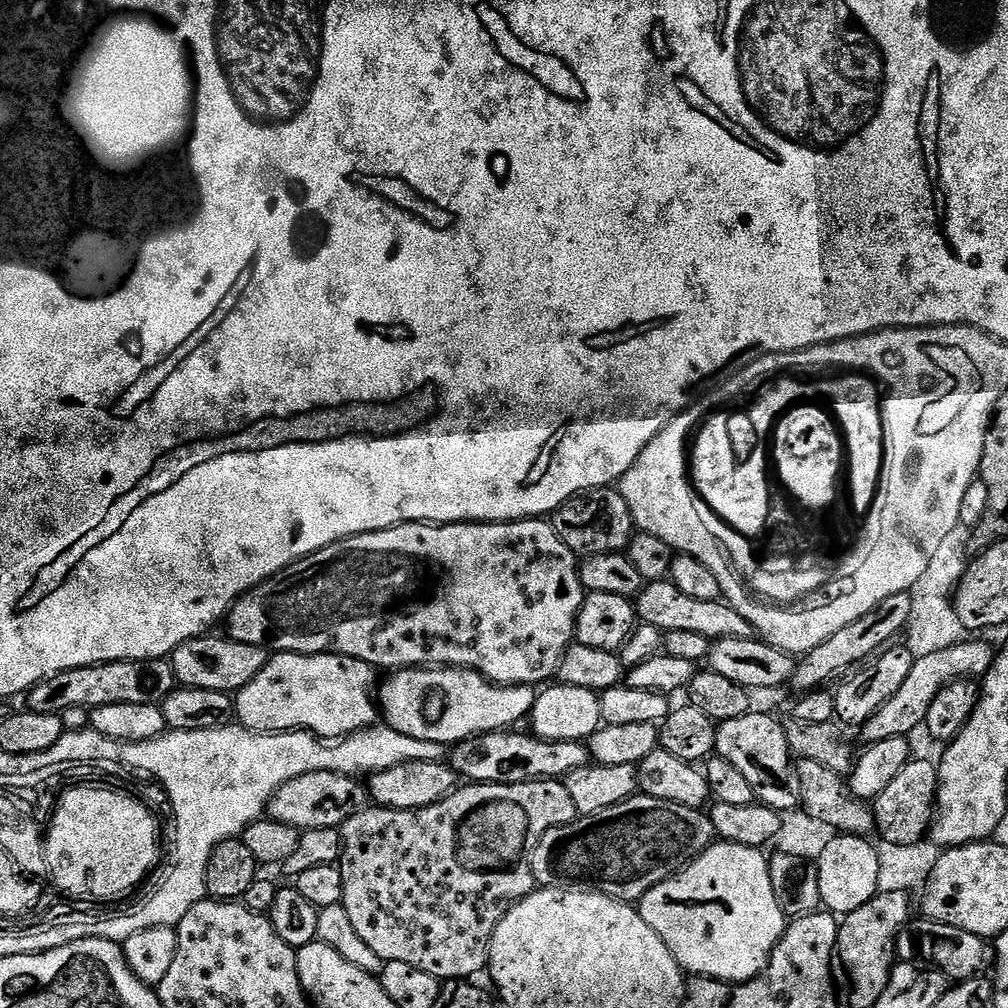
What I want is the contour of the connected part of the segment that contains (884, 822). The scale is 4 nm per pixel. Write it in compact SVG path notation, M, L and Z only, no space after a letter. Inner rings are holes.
M909 759L894 782L882 790L882 794L874 801L874 828L884 835L883 843L910 846L923 841L929 835L932 826L932 817L936 810L936 782L938 768L928 760Z

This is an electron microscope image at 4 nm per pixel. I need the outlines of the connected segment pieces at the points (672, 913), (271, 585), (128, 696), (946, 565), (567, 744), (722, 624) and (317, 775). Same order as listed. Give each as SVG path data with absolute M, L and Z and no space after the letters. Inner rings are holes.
M715 843L708 849L705 847L688 867L650 889L639 900L638 911L646 926L650 926L650 930L654 930L662 942L666 942L670 954L674 954L685 973L693 972L693 977L707 978L713 982L742 984L745 980L753 980L768 965L784 933L786 917L778 898L774 898L774 886L770 886L769 857L763 856L765 853L758 848Z
M529 518L527 520L510 520L507 522L461 522L459 524L433 524L431 522L413 522L410 524L398 524L394 528L384 528L381 532L363 532L357 536L347 536L344 540L337 540L336 543L318 550L313 556L308 556L304 560L298 560L289 568L284 569L282 575L273 576L272 579L264 581L258 587L252 589L245 596L236 599L231 610L226 617L228 624L227 635L238 642L246 642L246 646L258 646L269 653L277 652L301 652L303 656L316 656L320 652L330 652L333 656L349 656L355 660L361 660L371 664L377 670L403 670L406 668L422 668L425 666L447 666L449 668L470 668L473 672L478 672L491 680L493 684L526 684L529 686L540 686L551 681L557 675L560 667L560 660L564 657L564 652L573 643L576 635L576 615L582 606L586 593L580 584L580 570L578 567L578 557L558 538L558 534L552 529L551 523L544 518Z
M167 659L158 660L110 660L107 664L91 664L85 668L75 668L54 674L26 693L27 707L38 714L54 714L70 710L70 706L86 709L115 704L159 704L176 691L178 685L171 663Z
M961 523L954 530L950 530L950 534L946 534L945 540L939 544L938 550L934 550L934 554L929 558L922 578L914 582L910 593L912 601L906 629L906 647L913 657L934 654L938 650L950 650L950 646L963 644L966 639L966 629L962 626L950 599L970 563L968 547L971 533L971 528Z
M520 730L486 732L483 736L473 736L471 740L460 741L451 749L450 767L456 771L457 777L468 782L521 784L527 780L563 778L590 763L587 747L581 741L542 740L527 731L516 731Z
M668 578L645 583L634 603L639 623L654 626L665 634L674 630L687 630L694 634L702 634L710 642L715 642L731 636L747 640L754 632L752 624L746 618L742 618L742 614L738 614L738 610L734 610L727 602L702 602L702 598L690 598L687 594L682 594L682 590L678 590L678 586L674 586Z
M311 772L281 786L270 798L266 816L301 830L340 828L355 812L369 807L369 804L367 789L359 779L343 776L341 772Z

